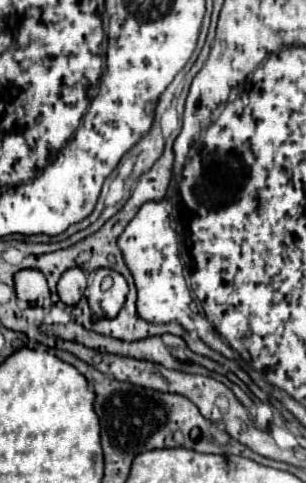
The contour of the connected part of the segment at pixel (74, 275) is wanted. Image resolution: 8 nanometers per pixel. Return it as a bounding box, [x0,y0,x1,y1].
[58,267,86,305]

